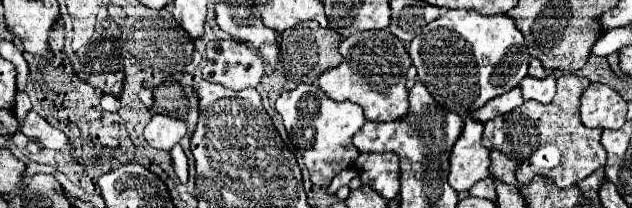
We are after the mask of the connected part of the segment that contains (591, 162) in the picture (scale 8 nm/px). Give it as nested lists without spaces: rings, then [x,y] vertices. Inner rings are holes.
[[[578,75],[558,77],[556,97],[550,105],[538,101],[526,101],[522,107],[496,117],[484,125],[482,145],[486,149],[498,149],[506,157],[518,163],[518,183],[530,183],[536,175],[552,179],[558,187],[572,187],[580,179],[586,179],[596,169],[606,165],[606,151],[600,143],[598,129],[586,129],[580,123],[580,95],[588,87],[588,79]]]

